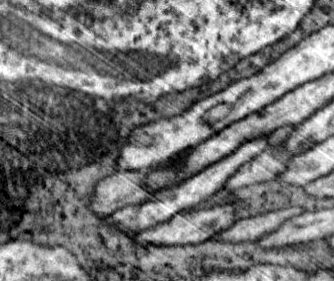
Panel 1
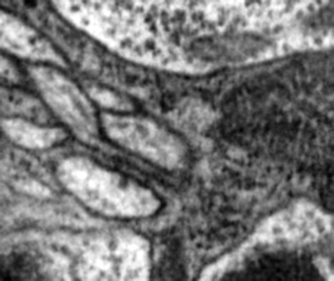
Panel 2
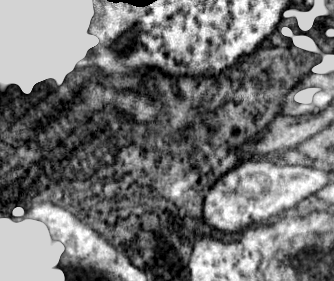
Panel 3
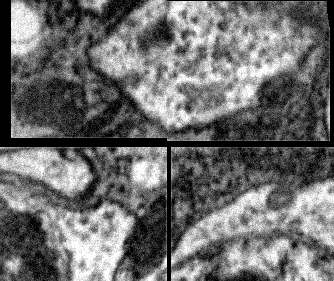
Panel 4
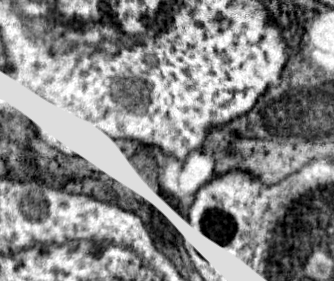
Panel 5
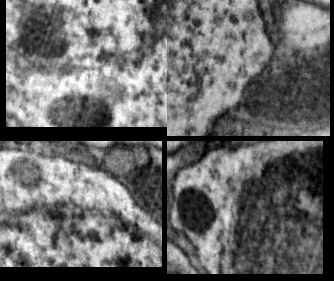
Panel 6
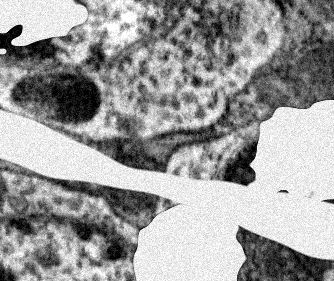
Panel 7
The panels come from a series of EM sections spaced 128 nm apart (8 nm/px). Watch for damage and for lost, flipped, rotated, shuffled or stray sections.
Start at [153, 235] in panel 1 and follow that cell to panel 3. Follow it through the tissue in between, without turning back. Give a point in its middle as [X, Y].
[254, 191]

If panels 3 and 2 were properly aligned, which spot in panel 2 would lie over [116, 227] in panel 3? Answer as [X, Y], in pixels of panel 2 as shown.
[229, 204]

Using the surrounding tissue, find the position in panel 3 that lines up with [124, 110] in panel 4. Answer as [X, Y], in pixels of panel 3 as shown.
[201, 133]

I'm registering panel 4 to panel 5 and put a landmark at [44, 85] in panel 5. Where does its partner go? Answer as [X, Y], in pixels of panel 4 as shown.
[290, 89]

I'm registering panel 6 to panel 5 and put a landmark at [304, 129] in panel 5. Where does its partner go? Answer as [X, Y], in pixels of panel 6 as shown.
[277, 116]

